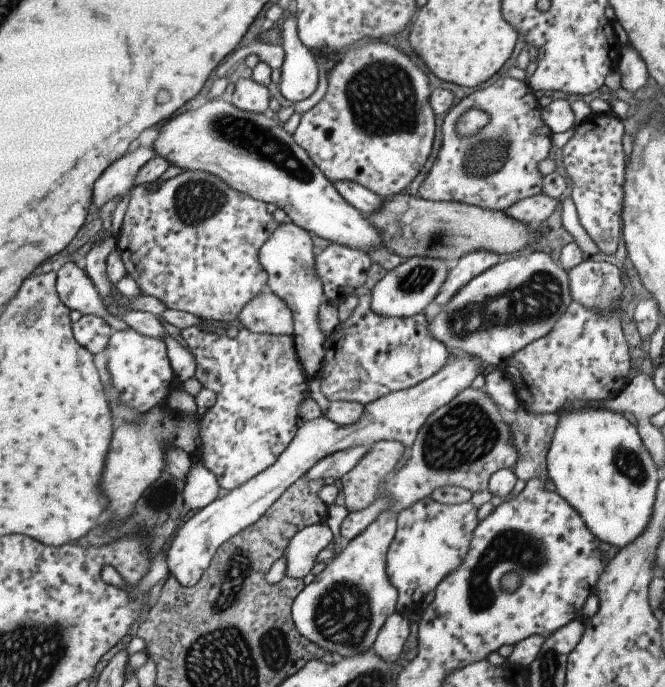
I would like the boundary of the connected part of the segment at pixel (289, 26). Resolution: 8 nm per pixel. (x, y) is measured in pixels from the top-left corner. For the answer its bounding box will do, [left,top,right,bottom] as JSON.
[279,16,319,102]

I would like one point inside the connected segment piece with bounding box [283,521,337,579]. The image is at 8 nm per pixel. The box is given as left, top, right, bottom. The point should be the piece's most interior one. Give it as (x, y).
(302, 548)

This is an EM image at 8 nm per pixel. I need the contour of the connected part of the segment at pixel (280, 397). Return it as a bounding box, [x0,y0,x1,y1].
[179,327,309,490]

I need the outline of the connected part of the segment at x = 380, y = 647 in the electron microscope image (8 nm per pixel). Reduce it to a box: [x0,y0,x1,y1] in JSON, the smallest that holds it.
[371,611,410,664]

